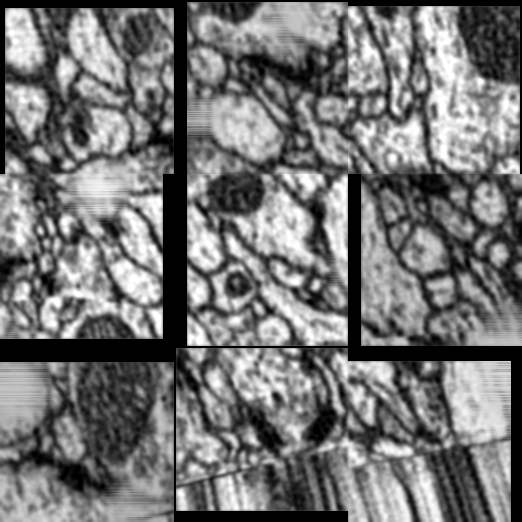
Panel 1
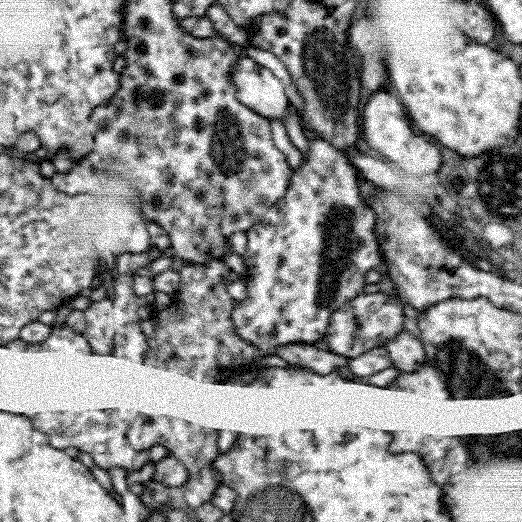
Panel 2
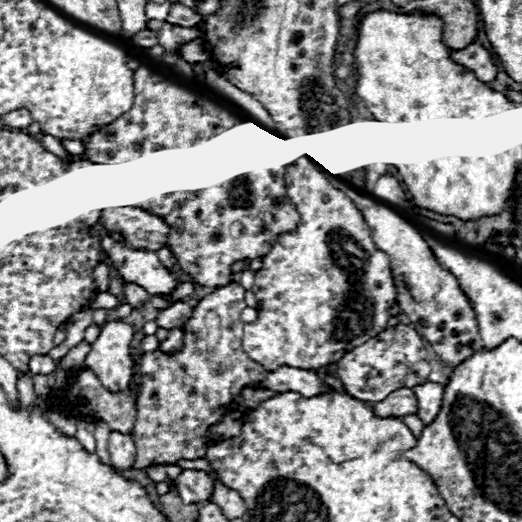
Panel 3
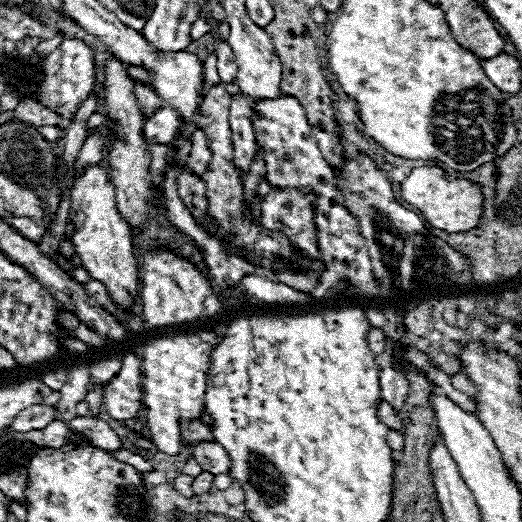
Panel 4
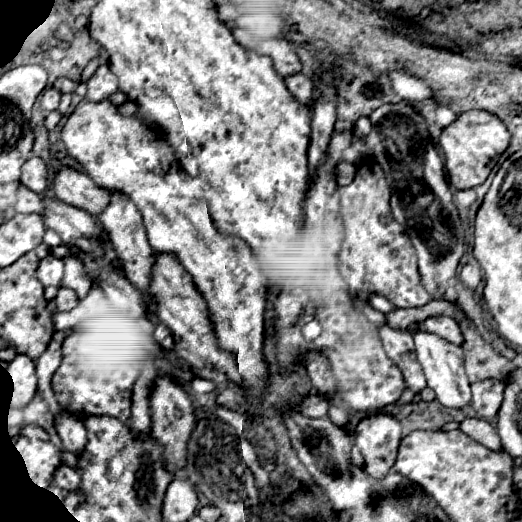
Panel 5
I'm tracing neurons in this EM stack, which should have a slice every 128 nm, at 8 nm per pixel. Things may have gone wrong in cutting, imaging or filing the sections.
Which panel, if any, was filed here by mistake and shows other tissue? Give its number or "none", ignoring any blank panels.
1

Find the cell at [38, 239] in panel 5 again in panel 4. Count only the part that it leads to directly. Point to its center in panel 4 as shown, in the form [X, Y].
[34, 418]

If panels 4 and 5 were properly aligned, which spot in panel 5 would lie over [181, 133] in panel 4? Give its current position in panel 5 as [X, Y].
[342, 384]

